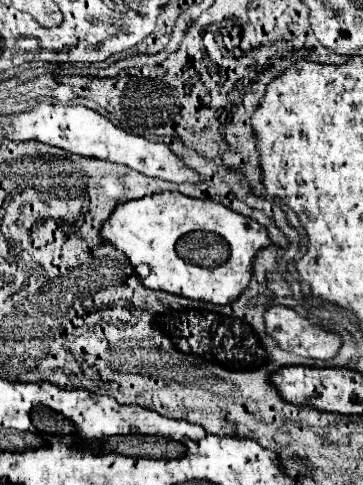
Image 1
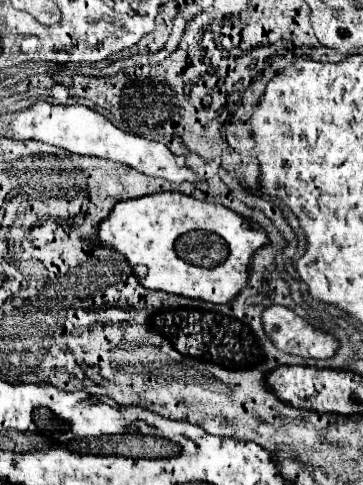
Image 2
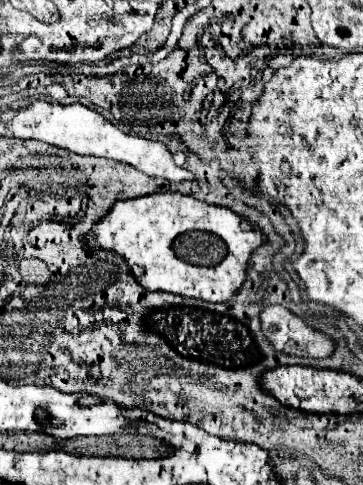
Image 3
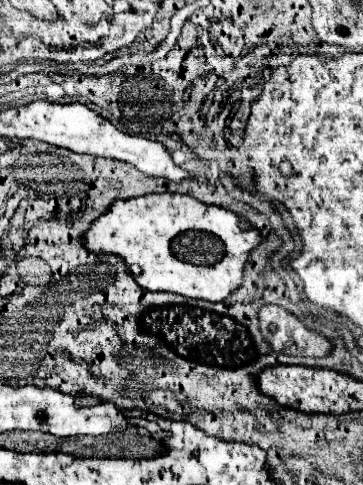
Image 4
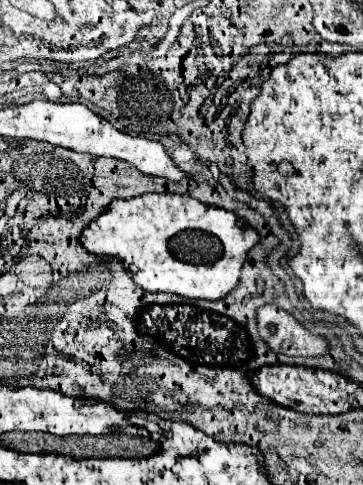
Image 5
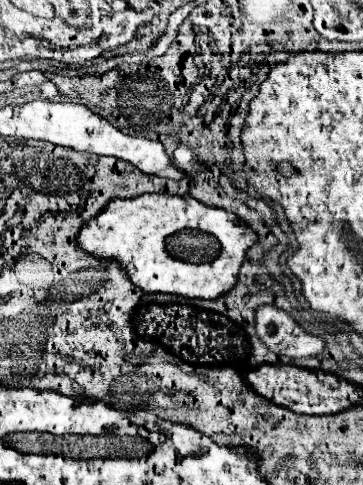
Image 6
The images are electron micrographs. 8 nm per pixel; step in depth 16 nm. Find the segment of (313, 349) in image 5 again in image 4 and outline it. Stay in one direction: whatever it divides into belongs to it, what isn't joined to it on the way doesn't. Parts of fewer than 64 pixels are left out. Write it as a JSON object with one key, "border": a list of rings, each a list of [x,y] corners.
{"border":[[[282,306],[260,308],[260,330],[276,352],[288,356],[322,358],[332,352],[332,342],[326,336],[306,328],[300,318]]]}

